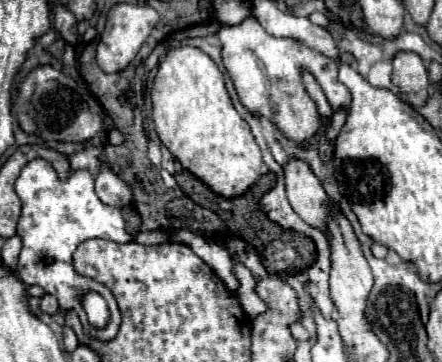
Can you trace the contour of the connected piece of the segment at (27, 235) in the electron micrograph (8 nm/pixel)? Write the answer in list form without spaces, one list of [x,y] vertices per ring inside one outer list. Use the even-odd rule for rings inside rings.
[[[32,160],[26,164],[26,168],[20,172],[16,180],[16,194],[22,200],[22,214],[18,220],[18,236],[22,238],[22,252],[18,258],[18,276],[24,284],[36,284],[44,288],[48,294],[54,294],[58,298],[60,308],[64,310],[76,310],[84,330],[88,330],[88,336],[94,336],[98,340],[112,340],[120,326],[120,312],[116,306],[116,300],[112,292],[82,274],[74,270],[74,250],[90,238],[106,238],[120,244],[126,244],[132,240],[132,236],[126,232],[124,218],[120,208],[104,204],[96,192],[94,192],[94,178],[88,170],[74,170],[66,178],[60,178],[58,172],[52,168],[48,160]],[[94,290],[104,296],[110,308],[110,322],[104,328],[90,326],[84,308],[80,306],[78,298],[82,292]]]

